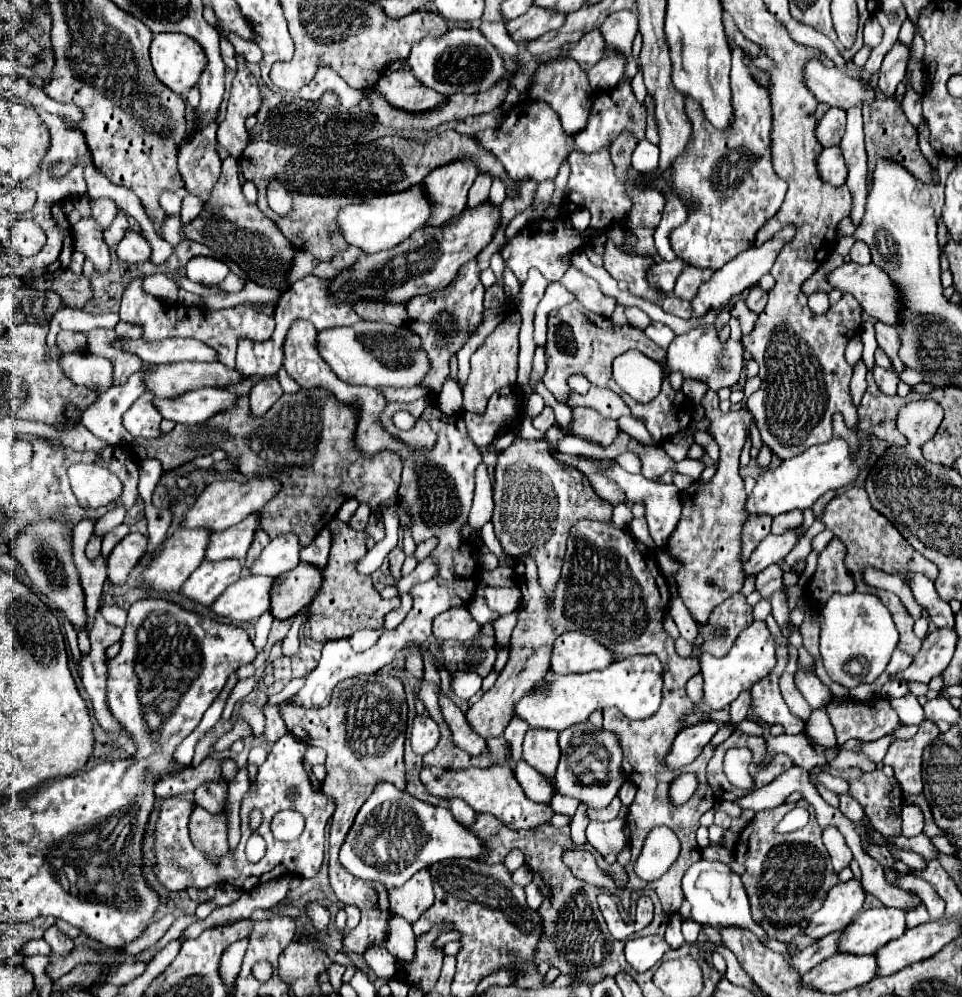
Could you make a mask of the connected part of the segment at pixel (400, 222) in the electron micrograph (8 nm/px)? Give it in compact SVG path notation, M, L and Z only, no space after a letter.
M414 185L406 191L384 193L372 197L370 201L348 205L346 209L342 209L342 213L338 213L338 223L350 245L360 247L366 253L380 253L400 245L414 231L424 229L428 225L430 215L432 215L432 201L426 197L422 185Z

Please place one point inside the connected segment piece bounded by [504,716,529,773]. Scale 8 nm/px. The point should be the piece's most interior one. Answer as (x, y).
(515, 731)

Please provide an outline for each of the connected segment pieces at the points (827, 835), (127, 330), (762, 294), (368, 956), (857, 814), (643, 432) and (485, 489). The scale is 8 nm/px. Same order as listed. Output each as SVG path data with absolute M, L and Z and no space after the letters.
M828 825L822 831L822 841L824 841L824 845L826 845L828 853L830 853L830 859L832 859L832 865L836 869L836 873L852 861L852 851L848 849L842 833L834 825Z
M120 321L120 323L116 325L116 333L118 333L120 339L124 339L124 337L128 337L128 339L138 339L142 331L140 331L140 327L136 327L136 325L130 325L130 323Z
M759 286L754 287L750 295L748 295L748 299L746 299L746 305L748 305L748 309L752 309L752 311L762 311L762 309L766 307L768 293Z
M370 947L370 951L364 951L362 957L364 963L376 973L376 977L390 979L396 973L396 957L392 957L386 947Z
M842 795L840 797L840 811L850 819L850 821L860 821L864 817L864 811L862 807L856 803L856 799L848 797L848 795Z
M623 416L619 418L617 422L619 429L626 432L630 437L651 446L661 445L654 440L654 438L647 431L645 425L642 422L634 419L633 417Z
M482 463L476 469L476 495L474 495L474 505L470 511L470 527L472 529L480 529L484 523L488 523L492 519L492 511L494 511L494 501L492 501L492 481L488 479L486 473L486 465Z

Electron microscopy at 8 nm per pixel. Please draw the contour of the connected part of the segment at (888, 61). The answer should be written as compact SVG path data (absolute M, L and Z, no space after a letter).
M896 39L880 67L880 81L878 81L880 91L886 91L886 93L896 91L896 85L900 81L904 81L904 77L906 77L908 57L910 57L910 47L904 45L900 39Z

